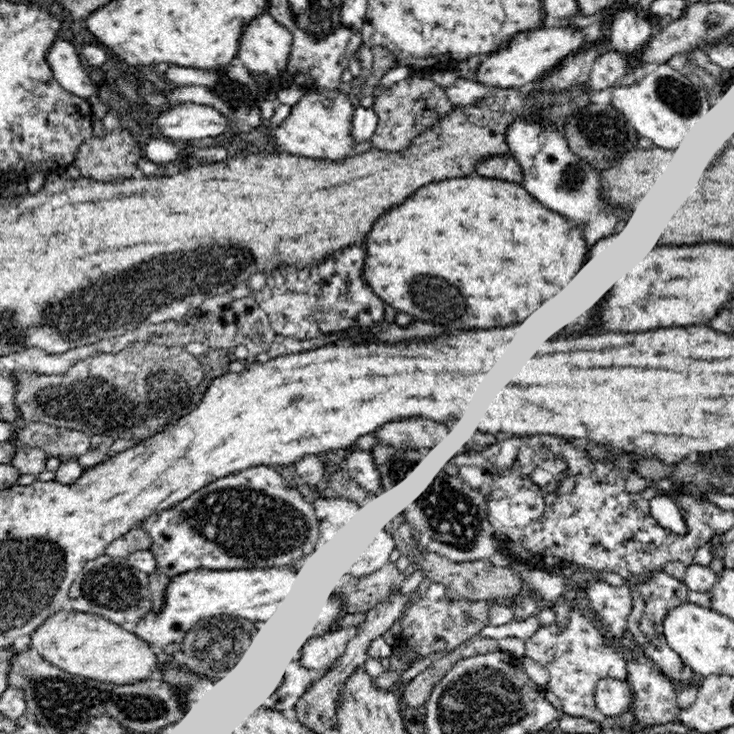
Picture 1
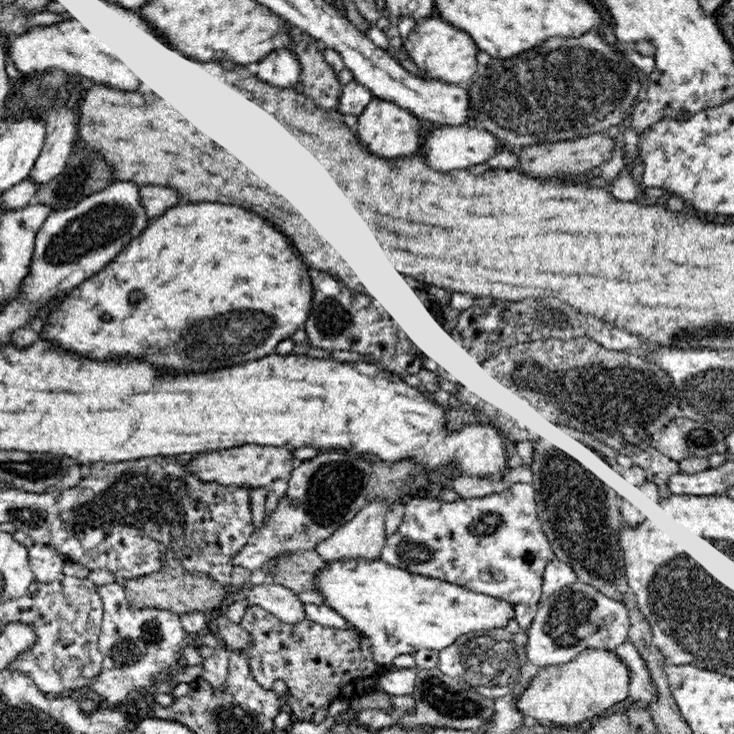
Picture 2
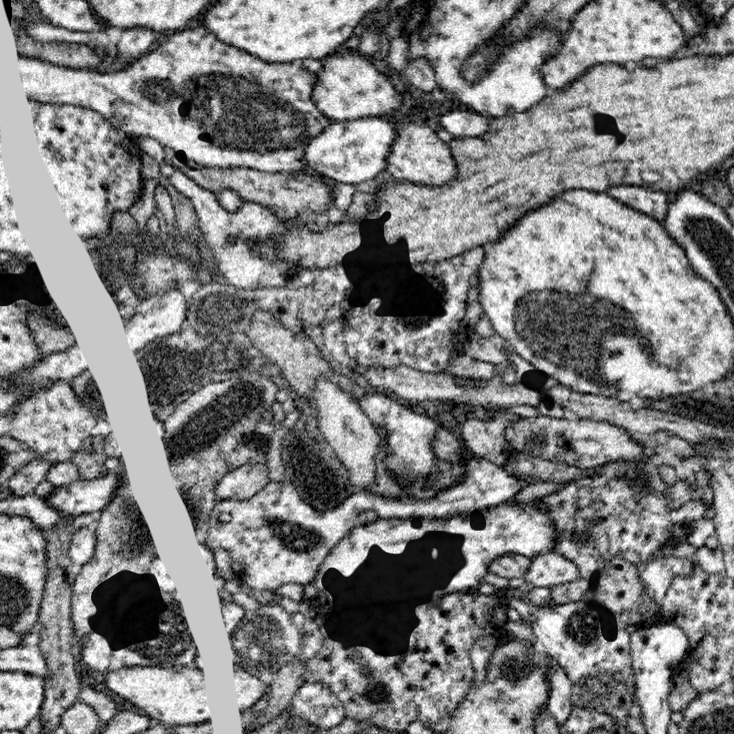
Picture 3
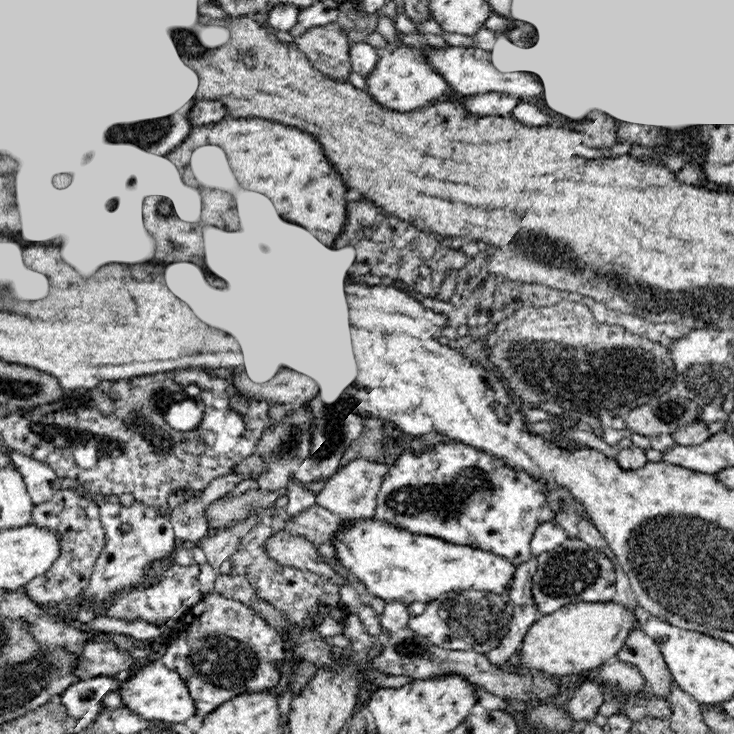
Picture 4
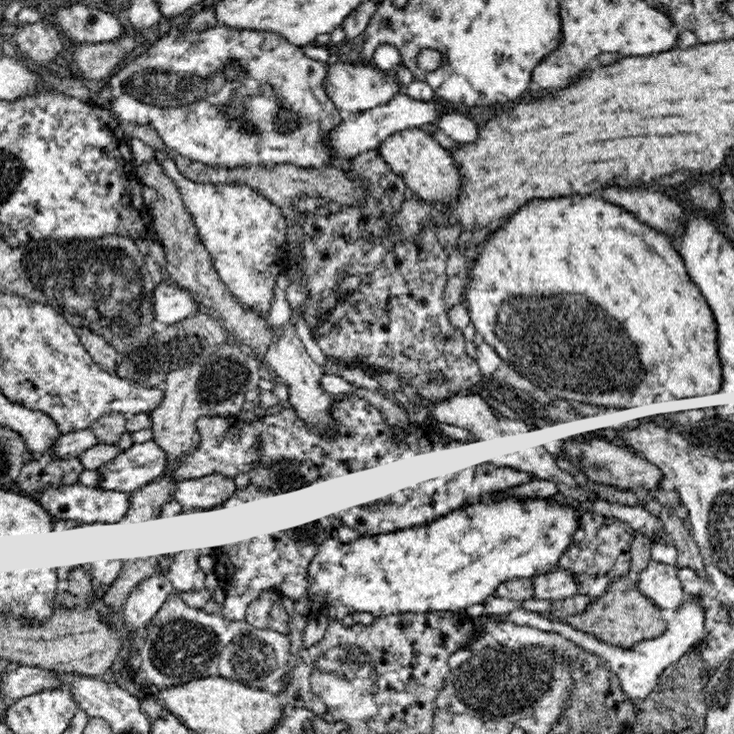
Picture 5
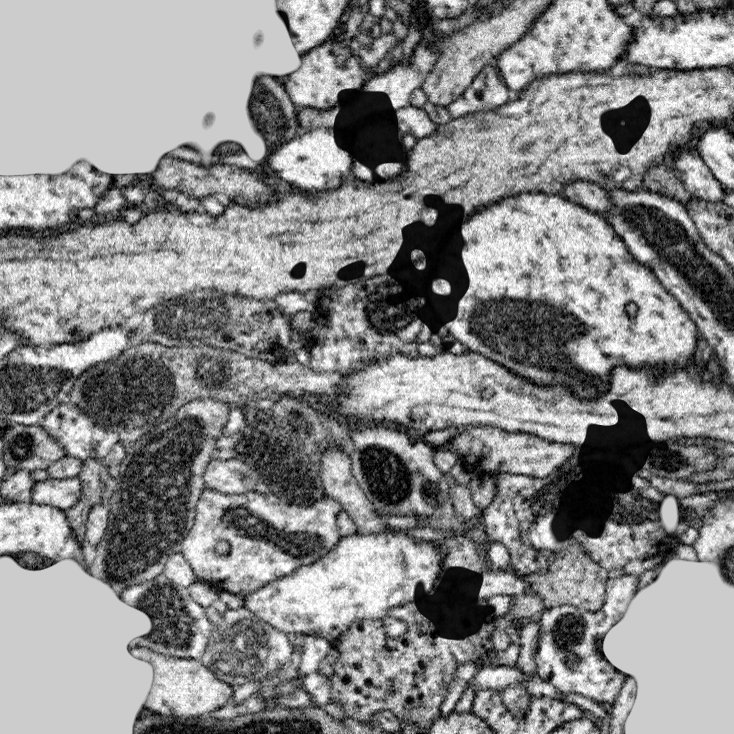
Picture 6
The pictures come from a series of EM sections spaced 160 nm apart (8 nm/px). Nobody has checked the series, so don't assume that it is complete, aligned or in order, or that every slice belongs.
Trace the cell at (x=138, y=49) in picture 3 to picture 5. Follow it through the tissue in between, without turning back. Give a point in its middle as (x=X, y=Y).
(x=143, y=15)

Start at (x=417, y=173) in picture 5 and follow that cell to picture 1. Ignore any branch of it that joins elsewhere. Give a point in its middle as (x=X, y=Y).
(x=320, y=127)

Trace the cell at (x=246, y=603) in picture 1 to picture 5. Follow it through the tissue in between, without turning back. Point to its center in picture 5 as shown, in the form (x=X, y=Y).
(x=457, y=560)

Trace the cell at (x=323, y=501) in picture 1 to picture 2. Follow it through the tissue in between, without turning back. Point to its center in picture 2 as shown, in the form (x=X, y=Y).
(x=363, y=537)

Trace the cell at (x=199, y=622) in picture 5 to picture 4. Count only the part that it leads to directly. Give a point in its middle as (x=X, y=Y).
(x=573, y=573)

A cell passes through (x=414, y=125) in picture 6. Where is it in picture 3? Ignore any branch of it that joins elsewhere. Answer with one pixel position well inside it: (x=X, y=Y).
(x=460, y=123)

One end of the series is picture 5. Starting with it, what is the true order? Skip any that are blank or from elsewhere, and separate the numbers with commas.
5, 3, 6, 2, 4, 1

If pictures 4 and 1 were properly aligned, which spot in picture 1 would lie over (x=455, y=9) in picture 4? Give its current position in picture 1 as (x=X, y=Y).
(x=283, y=60)

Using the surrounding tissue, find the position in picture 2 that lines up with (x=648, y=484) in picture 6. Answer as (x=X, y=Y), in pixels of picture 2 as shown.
(x=80, y=490)

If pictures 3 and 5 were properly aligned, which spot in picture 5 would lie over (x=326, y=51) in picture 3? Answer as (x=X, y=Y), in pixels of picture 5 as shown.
(x=311, y=33)

